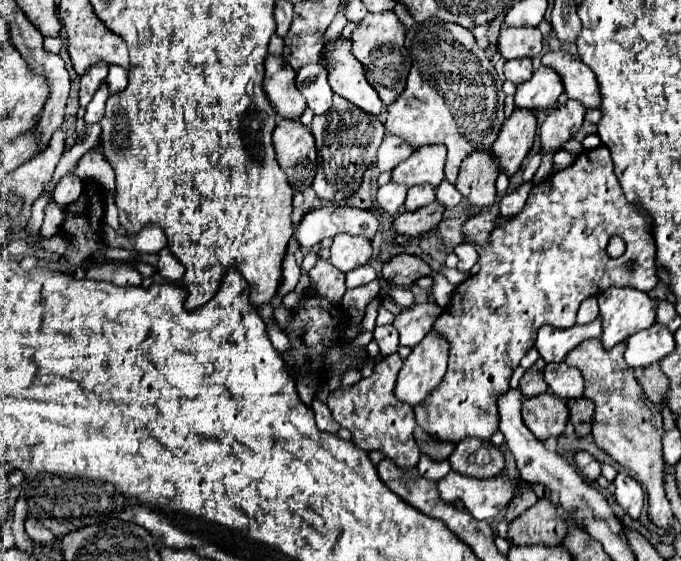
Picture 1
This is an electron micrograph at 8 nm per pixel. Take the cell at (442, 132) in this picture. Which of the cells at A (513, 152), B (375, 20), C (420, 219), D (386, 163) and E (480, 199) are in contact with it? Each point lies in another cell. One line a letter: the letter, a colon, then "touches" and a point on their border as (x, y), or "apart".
A: touches (498, 134)
B: touches (408, 72)
C: apart
D: touches (403, 140)
E: touches (464, 160)

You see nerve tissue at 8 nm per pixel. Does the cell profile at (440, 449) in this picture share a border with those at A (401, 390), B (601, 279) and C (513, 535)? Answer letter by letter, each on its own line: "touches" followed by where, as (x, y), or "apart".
A: apart
B: touches (434, 437)
C: apart

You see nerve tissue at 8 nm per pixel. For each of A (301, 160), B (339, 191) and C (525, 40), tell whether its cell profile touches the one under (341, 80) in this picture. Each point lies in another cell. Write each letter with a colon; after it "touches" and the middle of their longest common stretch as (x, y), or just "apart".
A: apart
B: touches (355, 104)
C: apart

